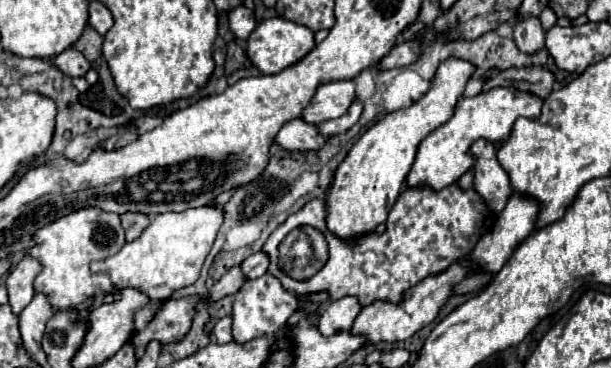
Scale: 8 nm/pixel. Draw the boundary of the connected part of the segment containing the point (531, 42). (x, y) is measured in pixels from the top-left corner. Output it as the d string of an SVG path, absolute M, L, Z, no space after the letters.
M517 17L513 25L513 41L519 51L535 53L545 47L545 33L539 17Z

